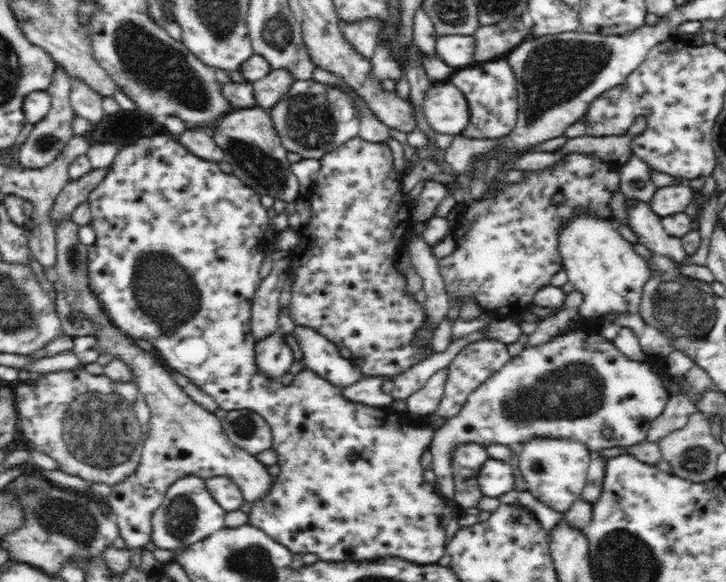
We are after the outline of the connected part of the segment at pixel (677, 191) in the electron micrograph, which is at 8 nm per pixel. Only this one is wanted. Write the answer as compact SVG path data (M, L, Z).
M674 184L674 186L657 188L649 205L658 216L667 217L682 213L693 196L694 191L689 185Z

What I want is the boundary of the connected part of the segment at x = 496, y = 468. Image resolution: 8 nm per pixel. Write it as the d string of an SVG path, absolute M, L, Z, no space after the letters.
M489 458L480 466L478 485L487 497L498 498L515 488L514 468L508 461Z

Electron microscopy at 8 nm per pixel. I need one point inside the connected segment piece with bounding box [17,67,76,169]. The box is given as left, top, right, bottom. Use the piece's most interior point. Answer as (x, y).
(47, 138)

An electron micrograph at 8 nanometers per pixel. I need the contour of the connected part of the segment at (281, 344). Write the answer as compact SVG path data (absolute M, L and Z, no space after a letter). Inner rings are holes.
M278 331L266 336L264 340L256 341L255 356L259 369L268 378L290 374L290 365L294 362L292 349Z

